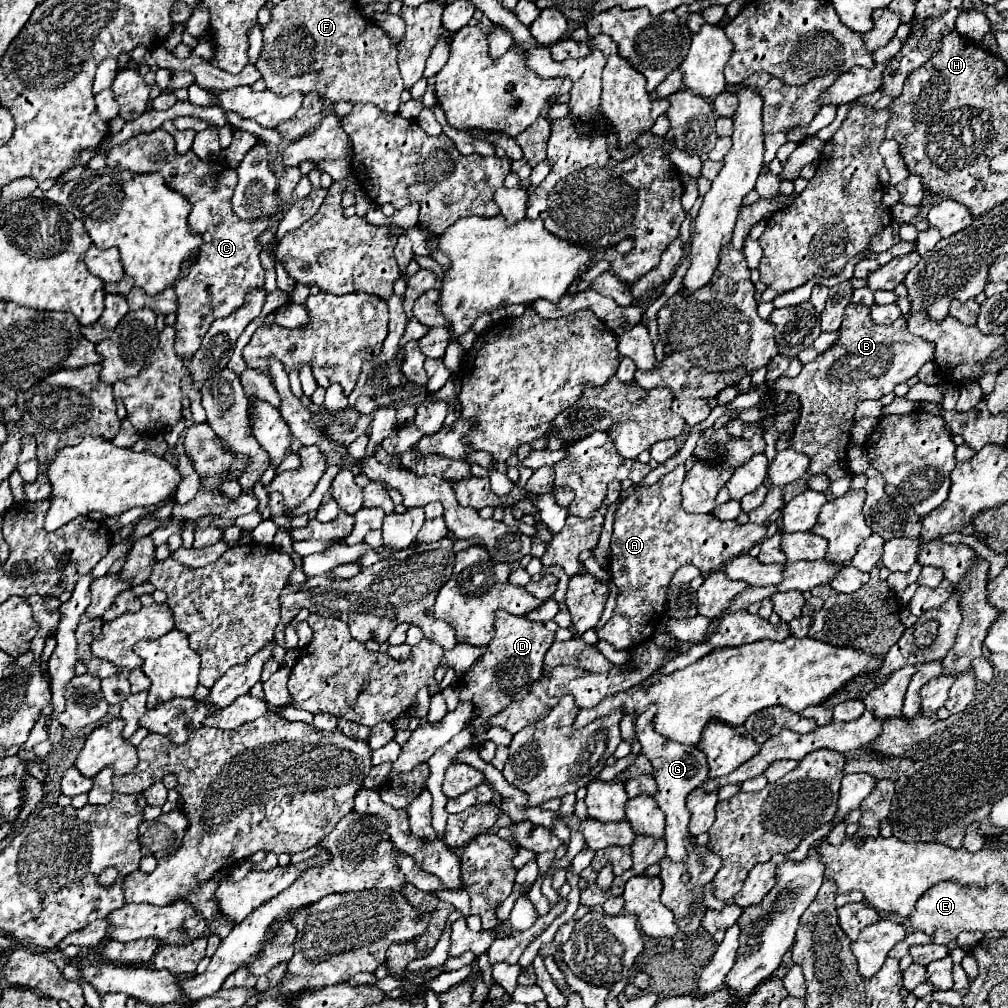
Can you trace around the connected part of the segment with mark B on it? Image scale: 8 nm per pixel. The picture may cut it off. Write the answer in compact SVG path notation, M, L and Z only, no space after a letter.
M850 303L840 327L840 339L822 353L816 361L806 363L798 377L778 377L774 387L784 387L800 399L800 417L794 425L792 447L810 457L808 473L790 485L782 487L782 501L788 503L796 495L808 489L808 479L814 475L826 475L830 483L848 475L846 449L850 441L848 429L854 423L854 407L860 399L880 399L892 393L898 383L906 383L920 367L934 357L932 343L912 335L906 329L906 319L898 317L892 325L876 325L870 315L870 307Z

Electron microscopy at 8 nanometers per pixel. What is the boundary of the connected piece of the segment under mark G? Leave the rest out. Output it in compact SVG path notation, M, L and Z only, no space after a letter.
M650 705L644 715L636 719L636 739L642 745L642 753L650 759L654 767L654 779L658 783L658 793L656 793L656 803L666 815L666 857L672 861L682 861L686 859L686 837L694 841L688 833L688 821L690 821L690 811L684 805L686 795L700 787L704 779L708 779L708 763L704 753L696 745L682 745L674 741L666 741L656 729L654 729L654 717L656 717L656 705Z

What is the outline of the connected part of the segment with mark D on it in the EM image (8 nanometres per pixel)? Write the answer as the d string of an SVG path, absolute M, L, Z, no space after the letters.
M504 609L496 611L494 631L494 639L490 641L482 657L478 657L478 661L460 677L460 701L472 701L472 705L476 705L476 717L472 717L472 721L468 723L468 731L472 731L474 735L474 741L470 745L472 749L482 747L480 739L490 729L490 717L508 707L508 703L524 699L524 695L530 693L532 683L544 675L544 655L554 643L554 633L548 631L544 623L512 615Z

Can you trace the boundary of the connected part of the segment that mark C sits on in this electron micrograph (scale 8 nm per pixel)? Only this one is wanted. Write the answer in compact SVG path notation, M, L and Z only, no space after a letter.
M164 129L140 133L122 145L112 147L106 153L106 167L124 169L132 173L160 173L170 189L184 193L192 203L188 217L190 229L200 233L204 243L200 257L194 261L186 277L180 277L174 285L178 297L176 311L176 353L196 353L208 327L214 319L226 317L236 311L250 289L264 285L264 269L260 265L260 235L268 227L268 217L256 221L244 221L232 213L232 193L236 187L236 169L228 169L220 161L204 161L192 149L178 153L174 137Z

